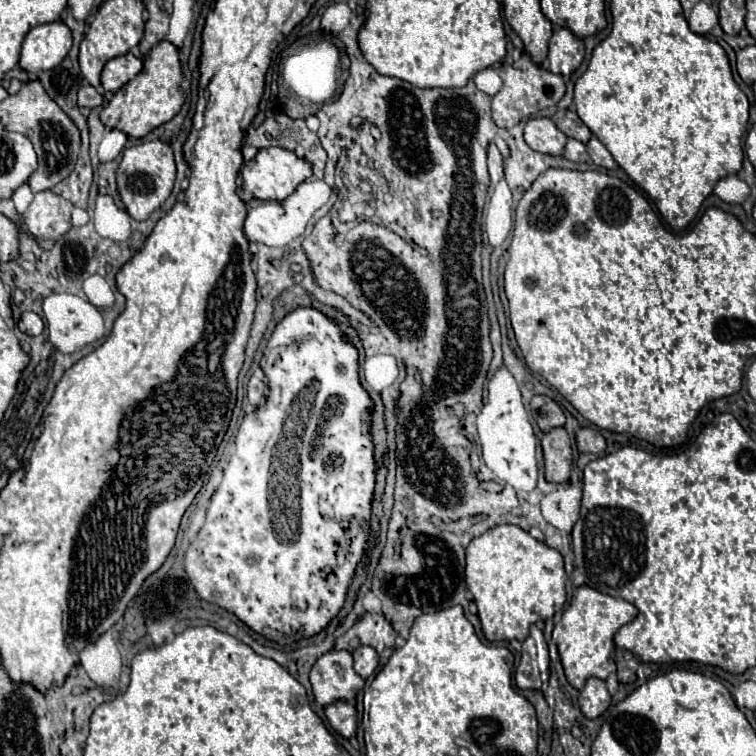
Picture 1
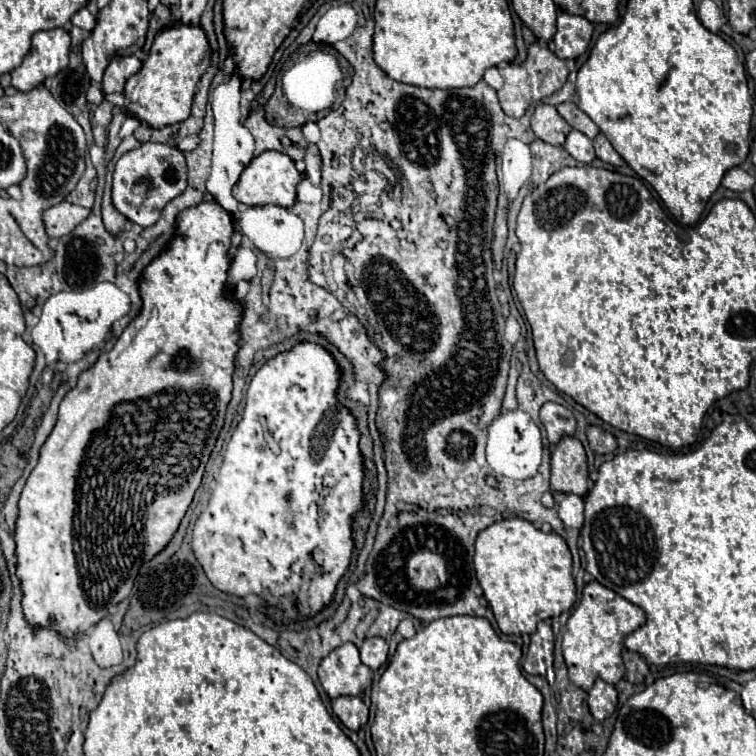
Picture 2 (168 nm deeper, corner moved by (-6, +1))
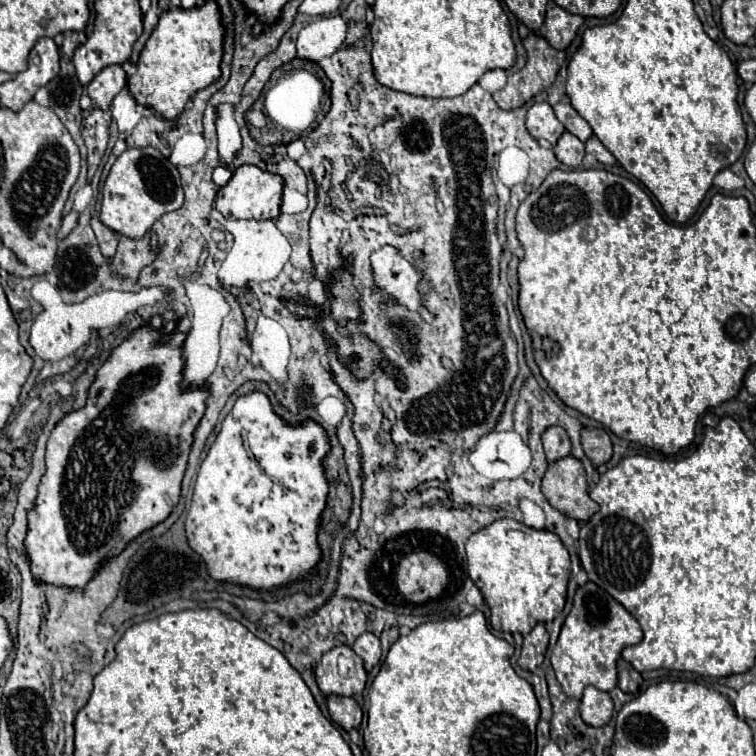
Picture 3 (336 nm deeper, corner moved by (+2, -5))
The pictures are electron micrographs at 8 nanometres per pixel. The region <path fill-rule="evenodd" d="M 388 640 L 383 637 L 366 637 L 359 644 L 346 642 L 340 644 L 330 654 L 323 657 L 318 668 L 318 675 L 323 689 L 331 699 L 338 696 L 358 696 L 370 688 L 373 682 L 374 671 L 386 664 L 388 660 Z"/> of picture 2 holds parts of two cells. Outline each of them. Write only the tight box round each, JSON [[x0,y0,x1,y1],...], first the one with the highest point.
[[359,637,388,671],[318,644,374,699]]

